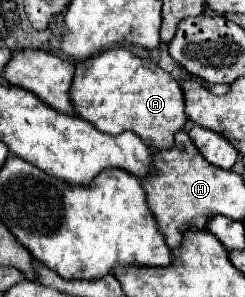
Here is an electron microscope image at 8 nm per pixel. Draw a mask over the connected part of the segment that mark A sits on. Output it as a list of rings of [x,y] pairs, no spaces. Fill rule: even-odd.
[[[111,48],[101,52],[99,56],[93,56],[91,60],[79,62],[71,86],[71,100],[77,110],[77,116],[91,122],[97,130],[105,134],[121,134],[125,130],[133,130],[137,136],[143,138],[143,142],[147,142],[147,146],[155,150],[171,148],[175,132],[183,130],[187,122],[181,84],[169,72],[159,68],[155,62],[143,60],[133,52],[129,52],[127,48]]]

